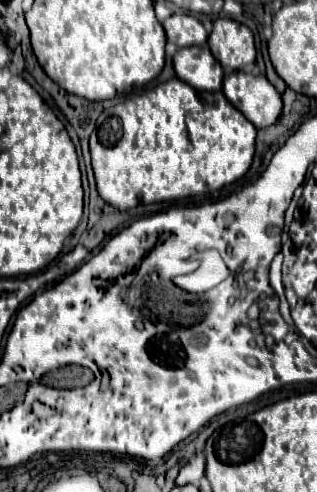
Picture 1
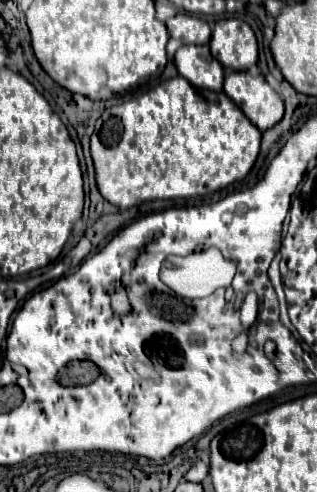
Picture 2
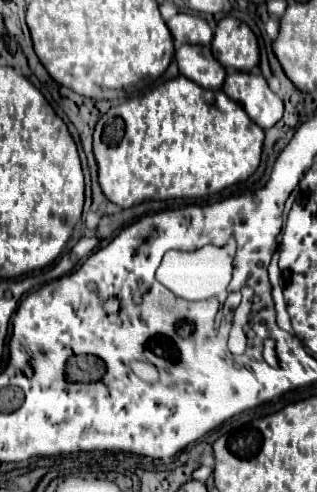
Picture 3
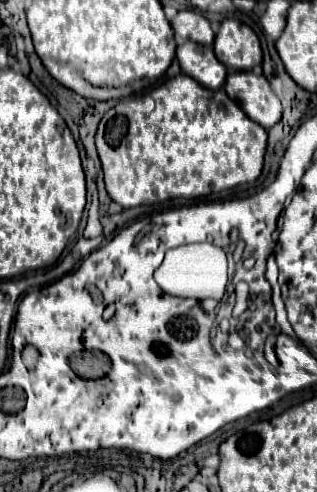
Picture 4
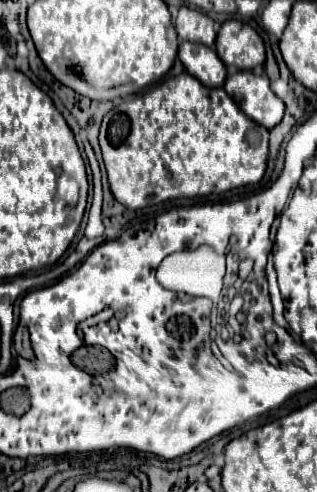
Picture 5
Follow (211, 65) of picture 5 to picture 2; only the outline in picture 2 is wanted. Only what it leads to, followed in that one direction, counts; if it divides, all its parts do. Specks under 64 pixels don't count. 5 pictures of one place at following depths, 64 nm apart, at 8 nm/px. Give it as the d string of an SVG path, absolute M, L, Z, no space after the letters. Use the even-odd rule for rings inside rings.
M182 46L174 56L174 64L178 74L192 82L194 88L222 92L224 68L212 60L208 46Z

